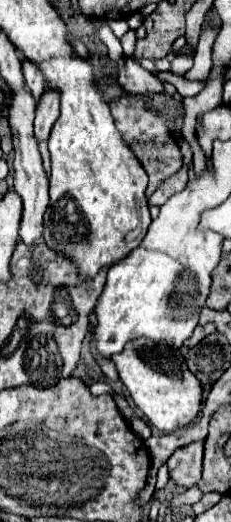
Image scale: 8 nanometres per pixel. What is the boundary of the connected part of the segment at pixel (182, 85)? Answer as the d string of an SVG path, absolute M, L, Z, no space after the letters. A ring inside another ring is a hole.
M159 72L156 74L156 77L162 81L172 83L182 97L194 97L194 95L198 95L198 81L188 81L184 75L166 72Z

